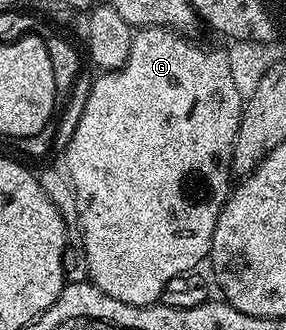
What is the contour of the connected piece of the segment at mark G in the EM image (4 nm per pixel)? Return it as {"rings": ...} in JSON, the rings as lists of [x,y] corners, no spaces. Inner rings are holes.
{"rings":[[[145,26],[137,29],[130,44],[130,56],[126,64],[122,64],[122,68],[101,73],[91,79],[92,86],[81,119],[74,128],[73,138],[62,150],[65,162],[63,165],[66,167],[68,180],[72,183],[78,204],[80,231],[84,234],[88,281],[102,292],[106,292],[106,296],[114,296],[114,300],[122,300],[122,304],[127,306],[150,306],[159,303],[162,288],[166,288],[167,282],[173,276],[195,271],[199,267],[196,265],[211,255],[214,228],[230,193],[228,178],[233,177],[232,153],[236,134],[240,131],[240,117],[244,111],[245,99],[240,98],[233,77],[230,76],[227,53],[223,49],[211,50],[208,46],[199,46],[188,38],[191,37],[166,26]]]}

